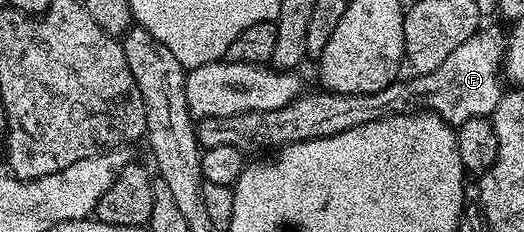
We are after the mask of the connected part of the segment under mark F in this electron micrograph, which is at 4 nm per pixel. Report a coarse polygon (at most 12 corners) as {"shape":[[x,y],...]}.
{"shape":[[483,26],[432,73],[376,93],[303,93],[197,124],[244,153],[332,137],[426,108],[493,116],[505,30]]}

